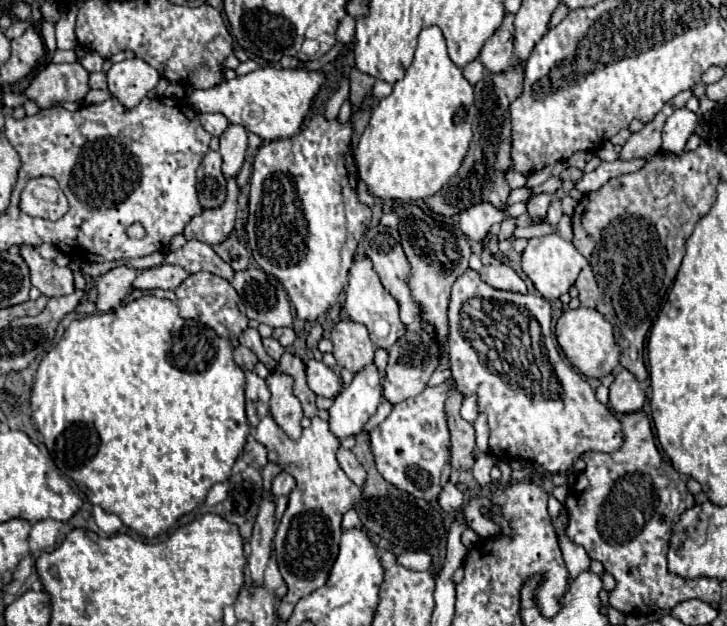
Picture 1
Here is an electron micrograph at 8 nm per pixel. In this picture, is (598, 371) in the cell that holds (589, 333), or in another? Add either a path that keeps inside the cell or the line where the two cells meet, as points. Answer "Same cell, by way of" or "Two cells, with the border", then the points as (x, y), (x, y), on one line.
Same cell, by way of (597, 354)

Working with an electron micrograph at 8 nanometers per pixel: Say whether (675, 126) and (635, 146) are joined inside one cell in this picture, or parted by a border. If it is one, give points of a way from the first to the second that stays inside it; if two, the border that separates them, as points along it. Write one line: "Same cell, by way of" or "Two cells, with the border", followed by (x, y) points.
Two cells, with the border (663, 153), (662, 129), (664, 128), (665, 122), (676, 109), (685, 108)

